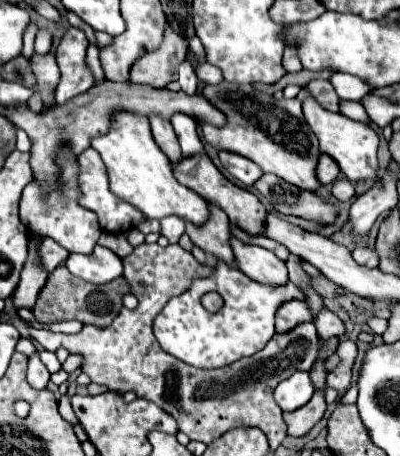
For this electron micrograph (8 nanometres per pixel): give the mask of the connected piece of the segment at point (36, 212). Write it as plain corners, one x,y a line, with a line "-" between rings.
62,151
58,157
58,165
62,167
62,191
52,191
50,197
42,195
42,189
38,187
38,181
32,181
20,199
20,219
22,223
36,233
44,233
46,237
52,237
56,243
60,243
70,253
82,253
88,255
102,233
98,225
98,217
90,213
88,209
78,205
78,161
70,151

